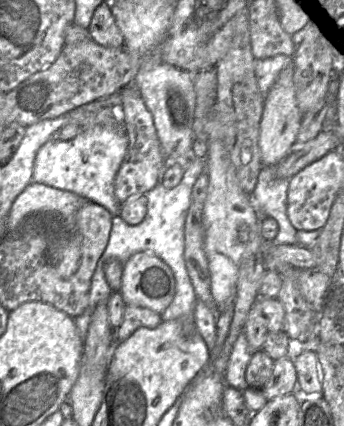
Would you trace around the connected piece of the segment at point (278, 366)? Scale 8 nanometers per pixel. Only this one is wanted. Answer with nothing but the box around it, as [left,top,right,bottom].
[262,356,297,401]

